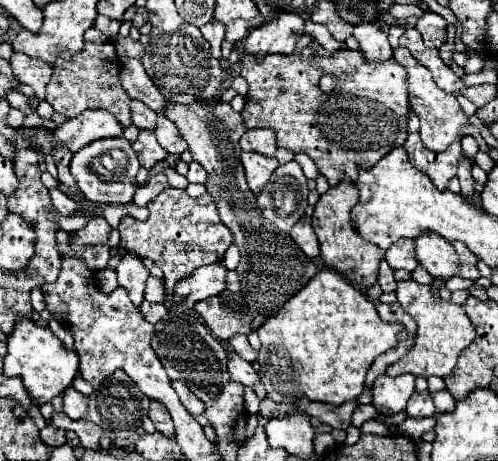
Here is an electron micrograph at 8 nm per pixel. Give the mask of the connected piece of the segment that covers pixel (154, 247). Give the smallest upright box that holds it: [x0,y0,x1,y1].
[118,187,232,307]

